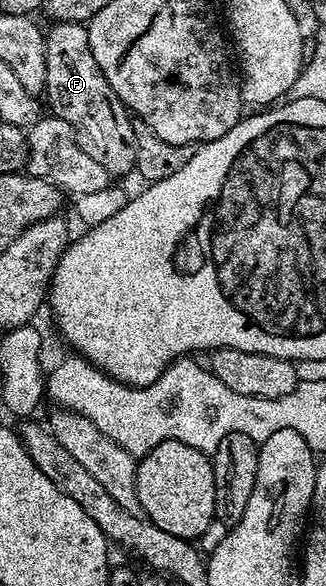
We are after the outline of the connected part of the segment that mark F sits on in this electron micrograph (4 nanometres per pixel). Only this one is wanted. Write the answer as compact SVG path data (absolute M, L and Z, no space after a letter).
M54 22L51 25L51 30L48 29L44 34L44 60L46 61L46 89L44 91L44 98L47 98L50 101L50 106L52 109L53 117L59 118L60 120L68 120L68 124L72 124L72 128L74 129L74 135L76 136L76 144L80 144L80 148L84 148L84 152L88 152L88 156L92 156L92 160L96 160L96 164L100 164L100 168L104 168L107 172L110 173L111 176L118 176L118 174L126 174L131 173L134 170L134 161L136 160L136 136L134 135L134 122L132 121L131 115L128 113L126 105L118 99L116 96L116 92L112 92L112 88L108 84L108 80L104 80L104 72L100 72L100 68L96 64L96 56L92 56L92 48L88 44L88 32L86 31L86 26L81 22Z

